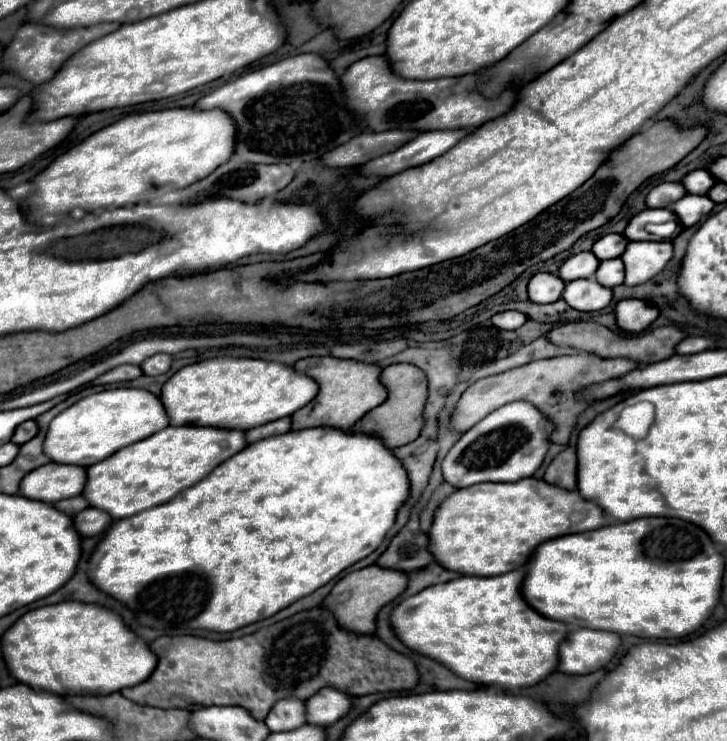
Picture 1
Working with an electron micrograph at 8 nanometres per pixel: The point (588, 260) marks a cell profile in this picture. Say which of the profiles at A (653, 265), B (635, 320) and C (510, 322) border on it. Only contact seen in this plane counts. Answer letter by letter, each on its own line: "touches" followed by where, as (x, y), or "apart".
A: apart
B: apart
C: apart

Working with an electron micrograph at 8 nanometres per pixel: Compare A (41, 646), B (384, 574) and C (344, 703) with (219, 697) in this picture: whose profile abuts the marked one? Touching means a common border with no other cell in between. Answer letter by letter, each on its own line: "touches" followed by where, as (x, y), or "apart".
A: touches (150, 674)
B: touches (341, 625)
C: touches (335, 688)

